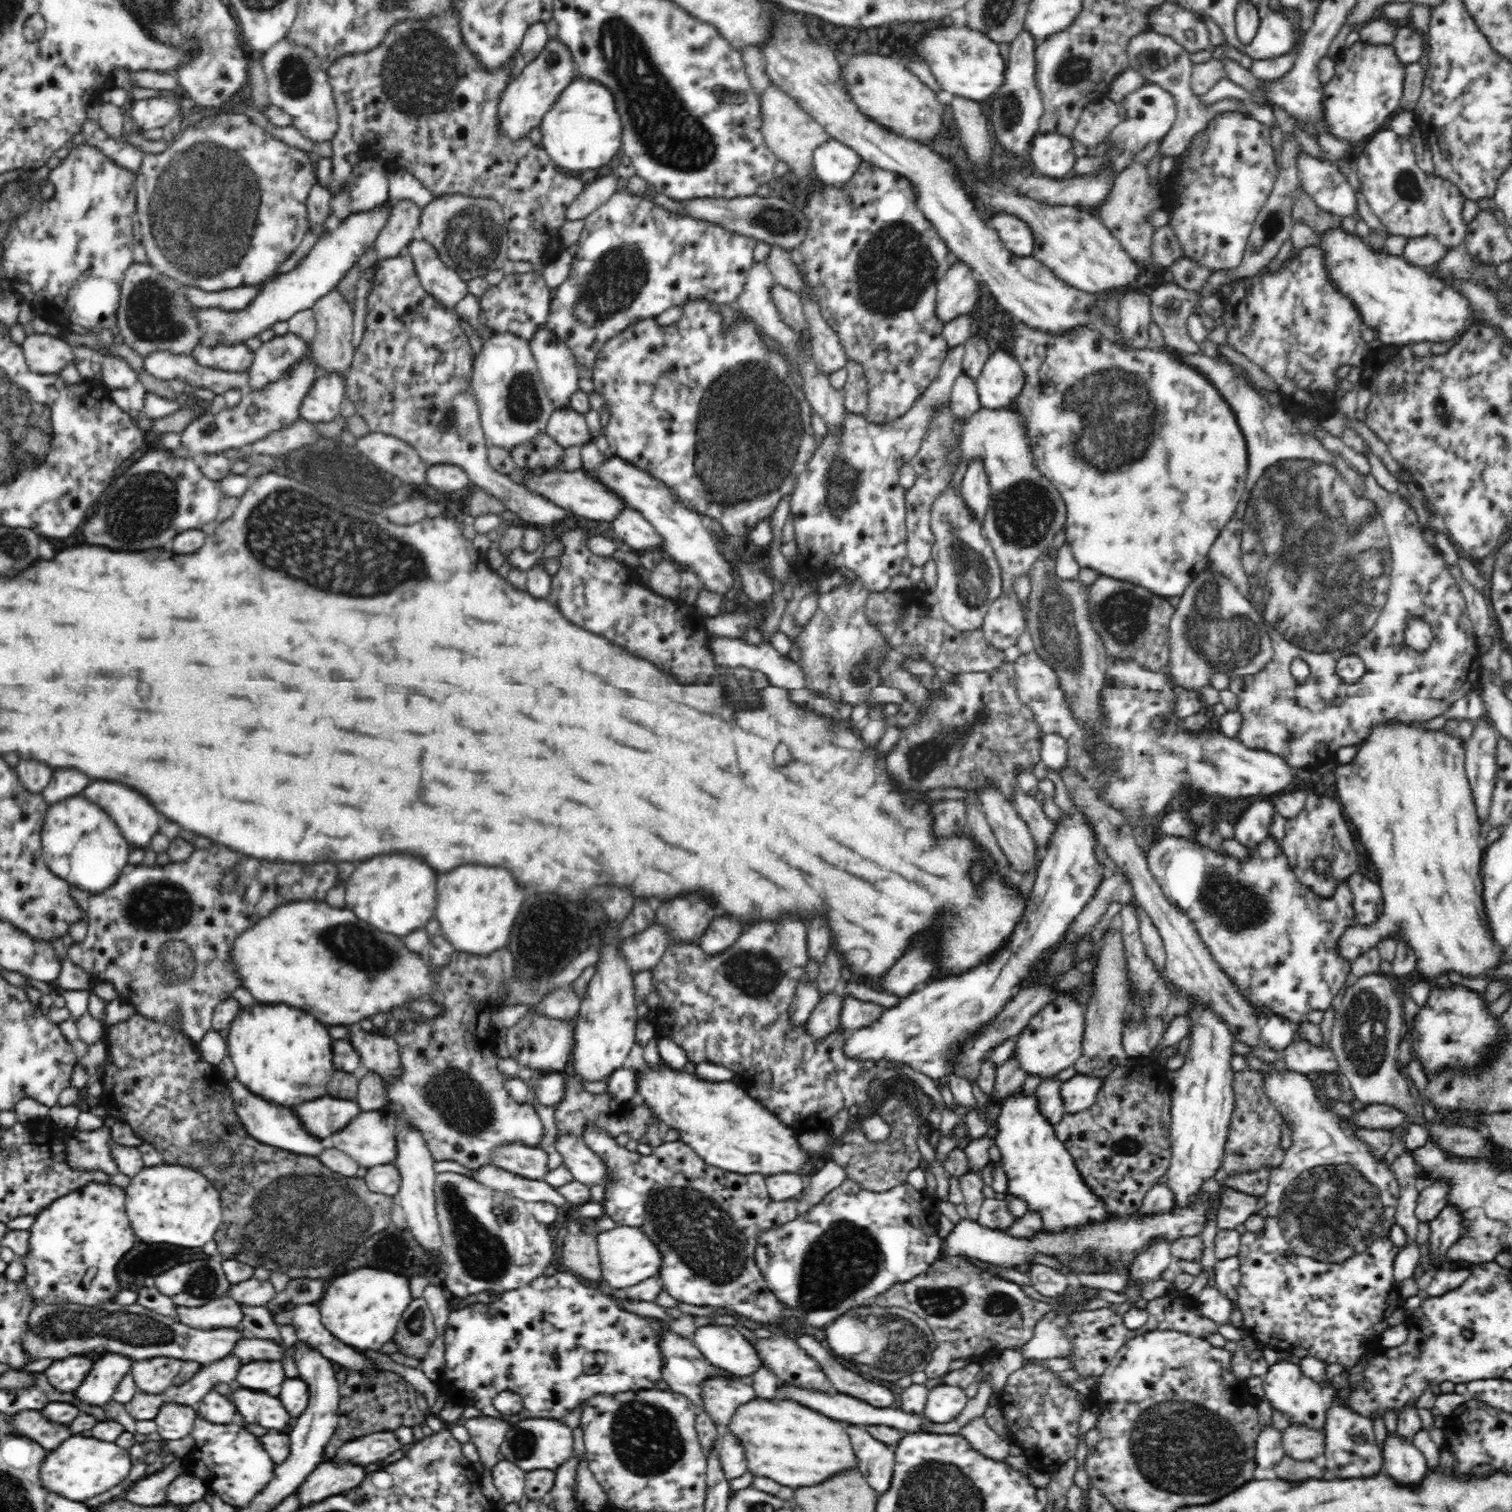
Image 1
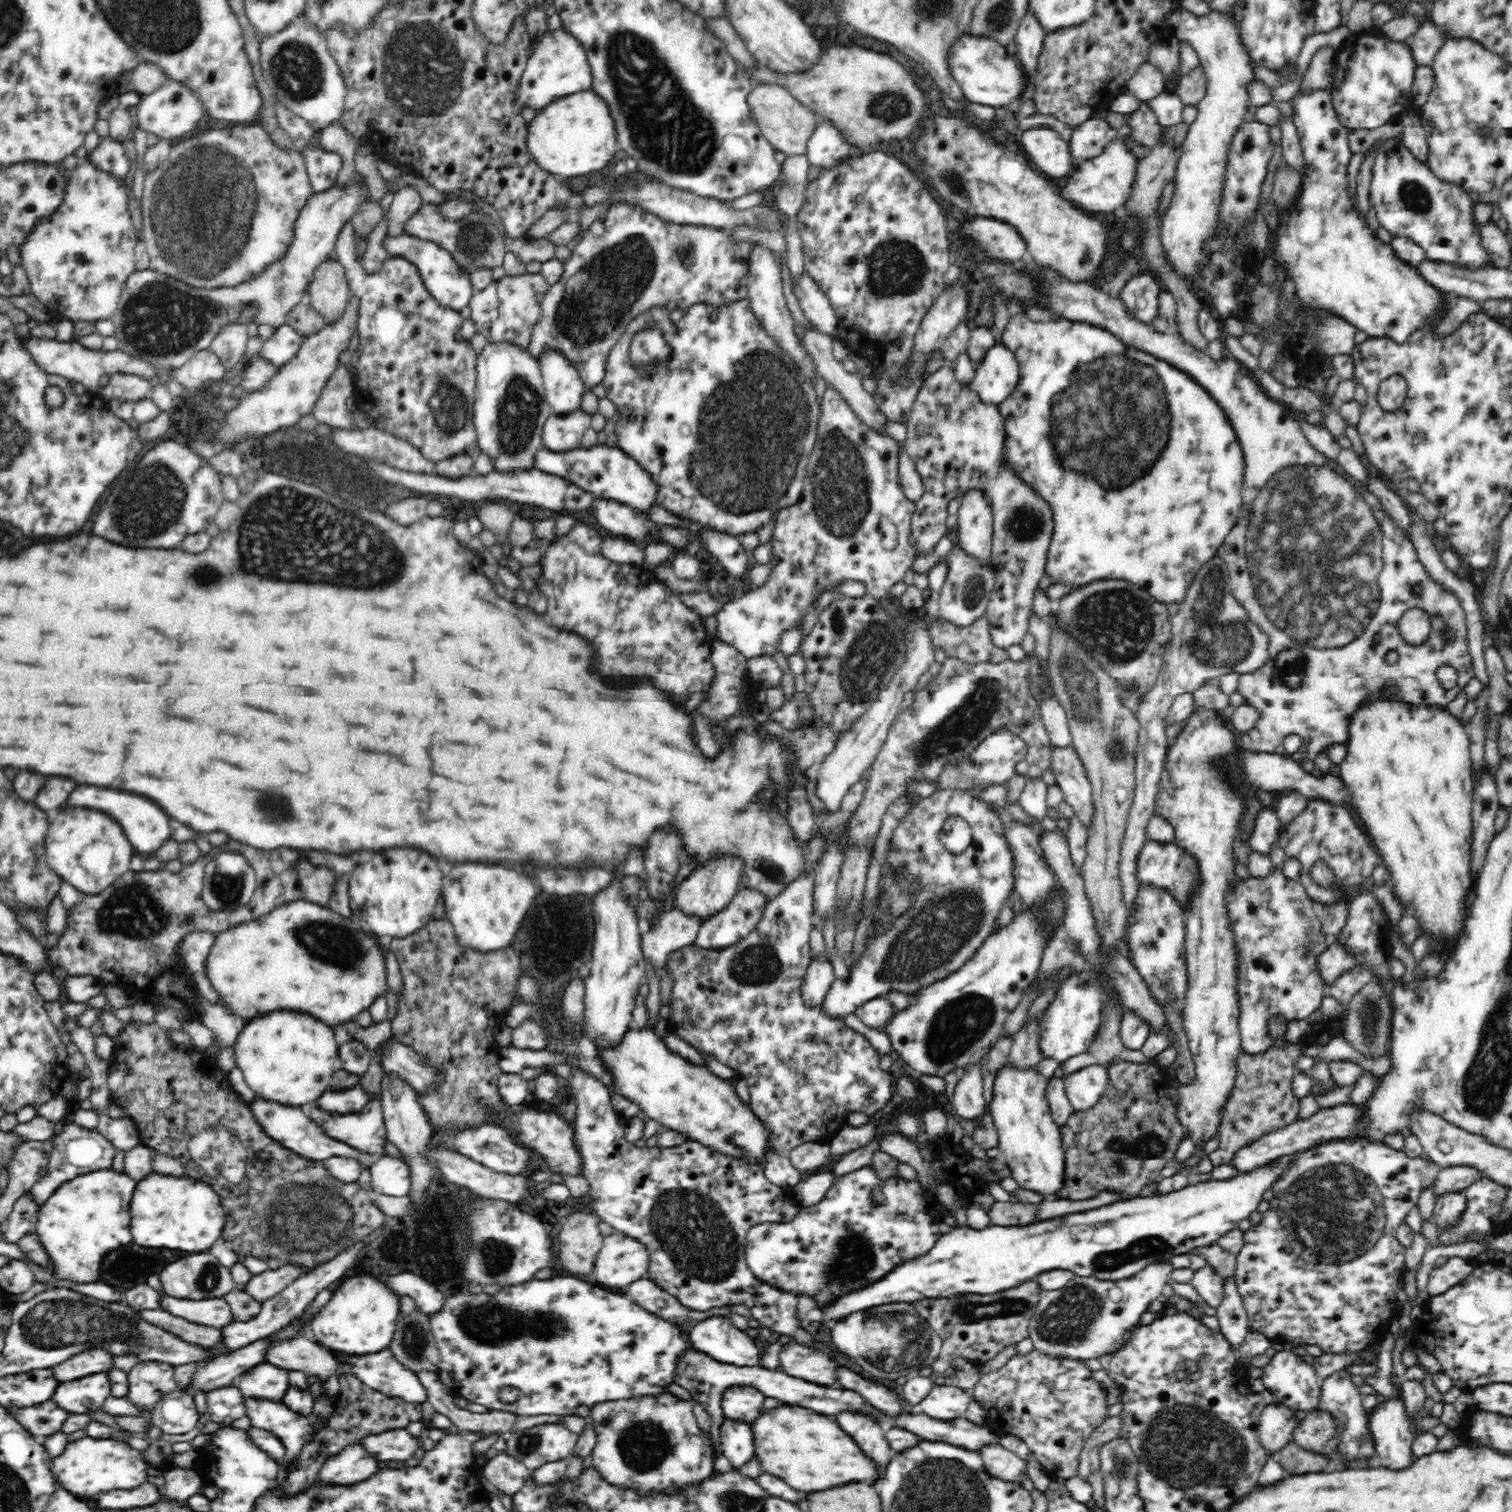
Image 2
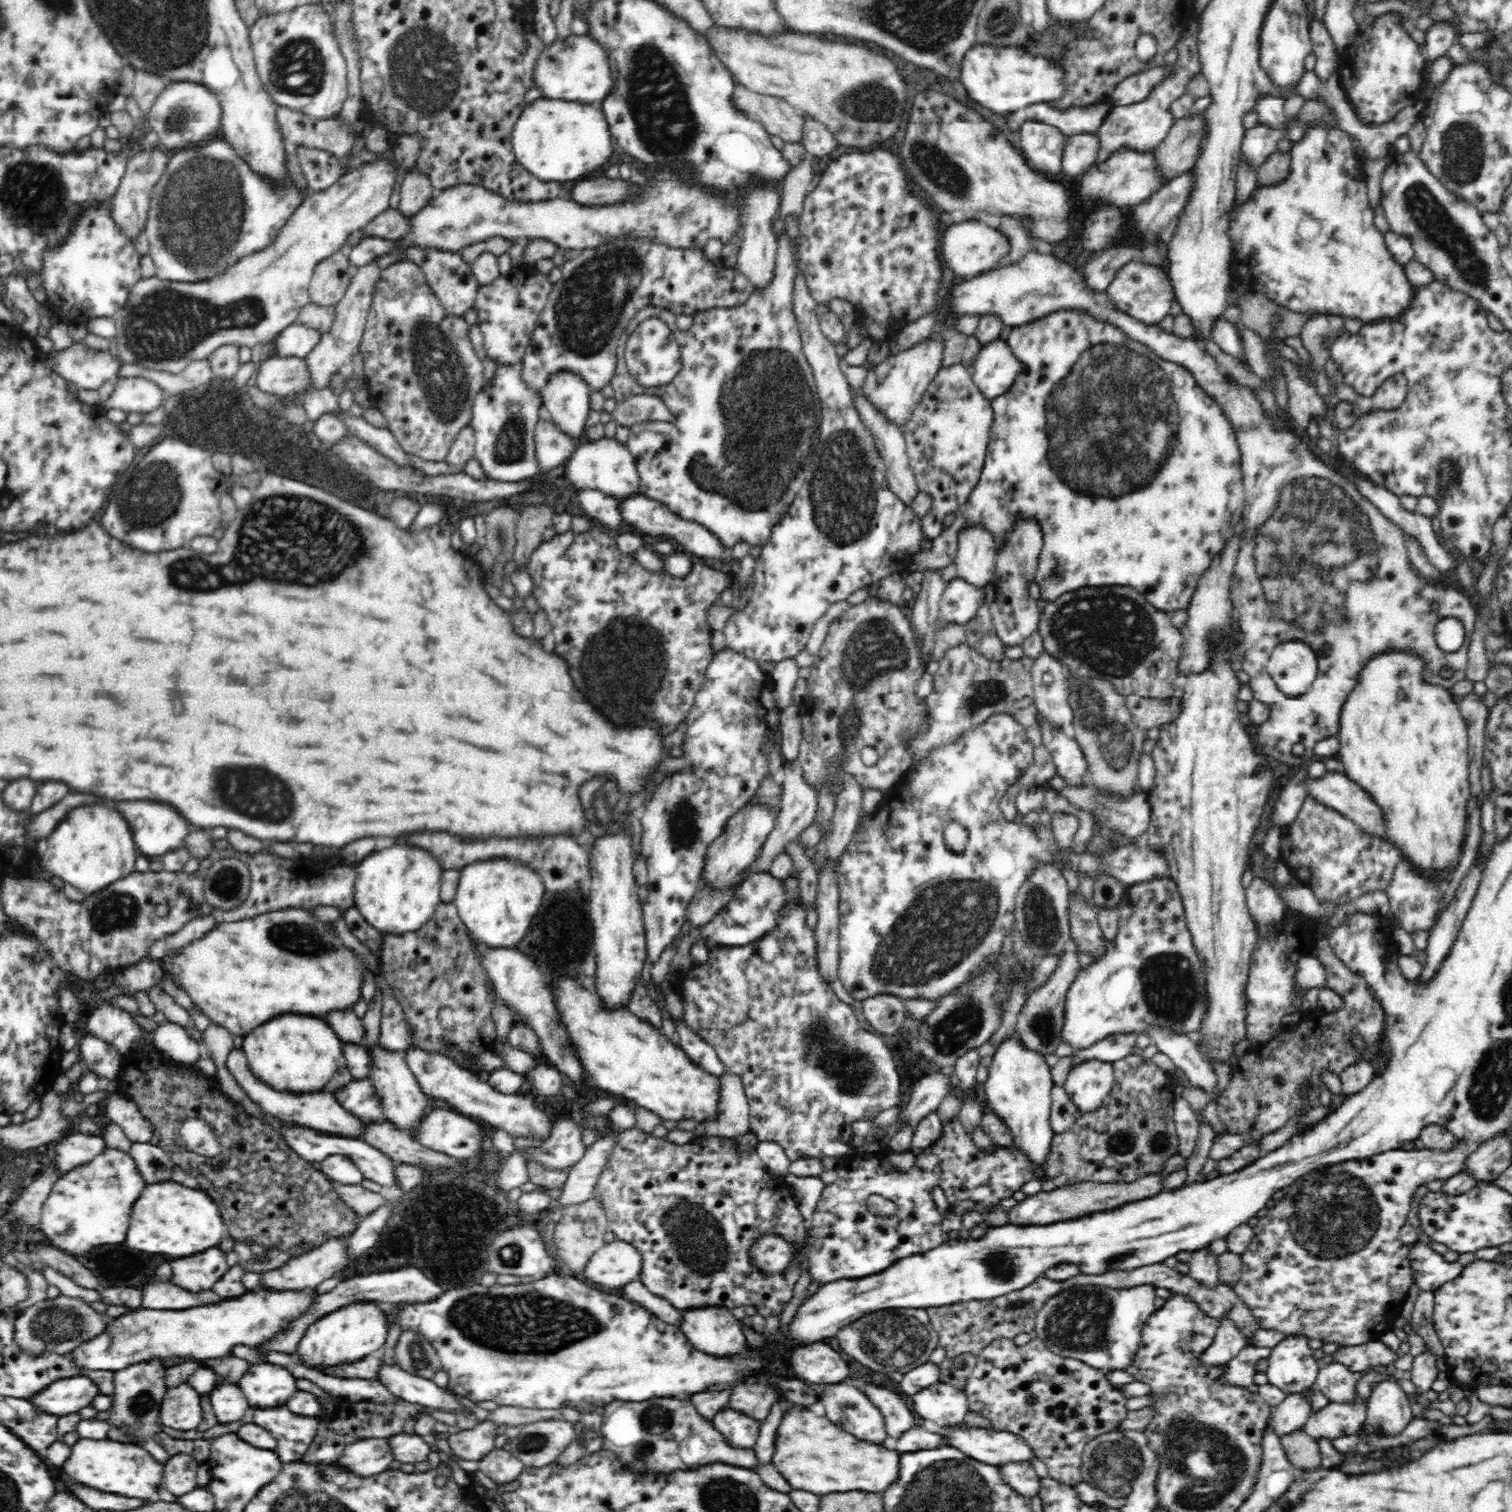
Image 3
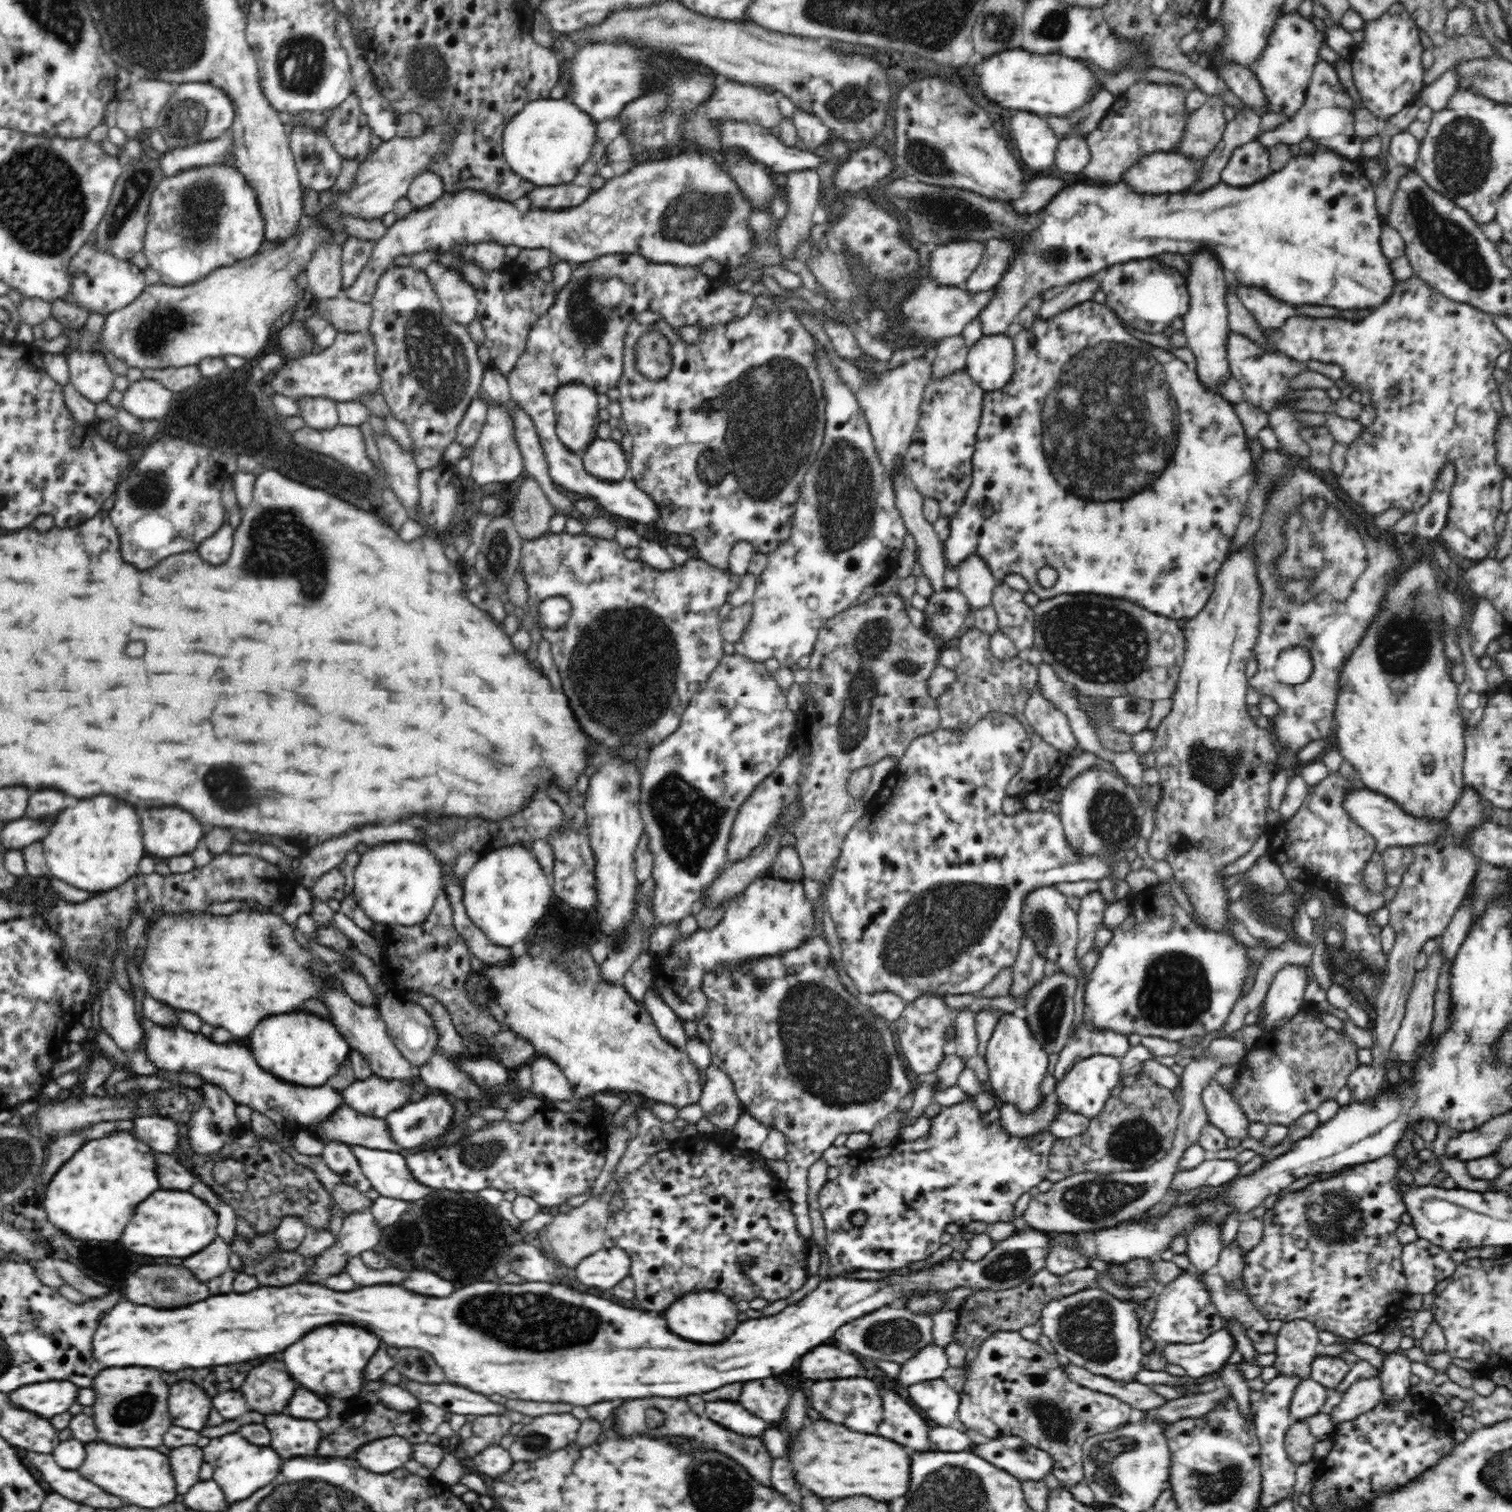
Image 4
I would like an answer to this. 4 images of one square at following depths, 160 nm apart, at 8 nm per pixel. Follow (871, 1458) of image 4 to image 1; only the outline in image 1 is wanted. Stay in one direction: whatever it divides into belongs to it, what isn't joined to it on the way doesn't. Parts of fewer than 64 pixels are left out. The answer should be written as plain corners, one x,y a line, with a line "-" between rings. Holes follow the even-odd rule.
754,1400
740,1406
738,1416
734,1416
730,1430
734,1430
746,1452
748,1468
756,1476
766,1476
778,1484
790,1488
806,1488
822,1484
824,1480
858,1468
858,1458
854,1454
852,1442
846,1434
844,1422
830,1420
806,1406
784,1400
784,1432
782,1432
782,1402

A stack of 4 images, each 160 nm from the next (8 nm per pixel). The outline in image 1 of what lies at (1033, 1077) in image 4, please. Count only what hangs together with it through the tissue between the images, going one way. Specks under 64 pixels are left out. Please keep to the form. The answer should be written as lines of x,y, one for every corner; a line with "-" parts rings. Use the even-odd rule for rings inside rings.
1022,1090
1006,1095
995,1108
996,1129
998,1134
994,1138
996,1148
1000,1150
1000,1164
1008,1178
1008,1194
1018,1197
1026,1202
1028,1210
1040,1211
1042,1226
1048,1230
1075,1227
1088,1221
1097,1221
1106,1218
1105,1206
1089,1192
1084,1184
1078,1169
1075,1167
1072,1155
1066,1145
1057,1138
1054,1124
1046,1119
1038,1106
1036,1094
1024,1094

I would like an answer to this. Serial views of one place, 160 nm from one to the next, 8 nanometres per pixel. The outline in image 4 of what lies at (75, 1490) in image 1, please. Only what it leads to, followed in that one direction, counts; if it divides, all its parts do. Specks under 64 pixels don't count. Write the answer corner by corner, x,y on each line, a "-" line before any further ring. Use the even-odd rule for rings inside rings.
88,1444
88,1460
80,1468
86,1478
90,1478
94,1484
104,1488
106,1492
136,1504
140,1508
158,1508
168,1502
172,1502
178,1492
176,1492
176,1480
172,1474
172,1466
168,1456
160,1454
158,1450
152,1448
118,1448
118,1446
106,1446
106,1444

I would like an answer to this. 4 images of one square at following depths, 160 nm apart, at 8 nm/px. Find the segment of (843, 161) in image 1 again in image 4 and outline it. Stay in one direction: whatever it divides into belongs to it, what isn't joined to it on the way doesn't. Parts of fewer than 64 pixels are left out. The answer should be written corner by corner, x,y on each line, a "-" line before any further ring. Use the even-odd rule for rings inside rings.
798,107
790,119
796,127
797,137
809,149
814,150
828,140
831,132
818,115

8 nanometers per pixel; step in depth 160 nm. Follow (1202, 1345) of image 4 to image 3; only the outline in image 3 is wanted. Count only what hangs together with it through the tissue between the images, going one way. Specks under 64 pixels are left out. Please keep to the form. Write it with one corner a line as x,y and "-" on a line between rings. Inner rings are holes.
1229,1318
1219,1319
1214,1342
1196,1357
1196,1363
1202,1369
1221,1368
1231,1362
1238,1354
1247,1348
1248,1342

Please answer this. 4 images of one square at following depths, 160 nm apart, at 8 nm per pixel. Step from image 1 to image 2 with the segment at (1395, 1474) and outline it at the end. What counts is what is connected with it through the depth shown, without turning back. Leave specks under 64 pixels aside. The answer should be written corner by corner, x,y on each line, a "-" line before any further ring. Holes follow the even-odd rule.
1401,1398
1399,1401
1380,1402
1370,1410
1370,1414
1367,1417
1370,1438
1373,1439
1375,1452
1380,1457
1380,1464
1390,1470
1402,1470
1415,1458
1411,1449
1415,1436
1410,1433
1410,1424
1412,1422
1408,1418
1406,1408

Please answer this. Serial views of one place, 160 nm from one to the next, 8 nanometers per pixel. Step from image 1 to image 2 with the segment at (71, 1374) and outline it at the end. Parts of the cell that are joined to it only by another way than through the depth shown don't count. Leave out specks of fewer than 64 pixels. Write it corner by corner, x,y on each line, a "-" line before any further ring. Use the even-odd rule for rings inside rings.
101,1347
74,1354
55,1367
58,1380
76,1380
90,1374
108,1372
114,1368
114,1355

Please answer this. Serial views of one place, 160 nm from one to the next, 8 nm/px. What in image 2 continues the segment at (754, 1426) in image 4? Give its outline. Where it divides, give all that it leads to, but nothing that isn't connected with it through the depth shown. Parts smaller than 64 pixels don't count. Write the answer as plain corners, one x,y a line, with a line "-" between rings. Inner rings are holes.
724,1418
720,1426
720,1444
724,1450
724,1456
730,1458
732,1466
738,1468
744,1462
748,1462
754,1454
754,1432
748,1422
738,1422
732,1418

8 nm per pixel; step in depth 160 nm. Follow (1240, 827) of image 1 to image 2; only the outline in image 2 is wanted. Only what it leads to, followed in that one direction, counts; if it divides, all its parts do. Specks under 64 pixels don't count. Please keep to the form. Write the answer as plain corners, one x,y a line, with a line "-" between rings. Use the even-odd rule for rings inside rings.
1263,806
1257,814
1254,830
1248,839
1251,850
1261,855
1270,855
1274,844
1281,838
1284,825
1274,809

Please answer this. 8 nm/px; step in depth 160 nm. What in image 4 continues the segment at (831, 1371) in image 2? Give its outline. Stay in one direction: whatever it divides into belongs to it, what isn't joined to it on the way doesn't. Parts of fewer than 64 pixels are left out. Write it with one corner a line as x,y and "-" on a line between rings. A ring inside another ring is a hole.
818,1346
800,1360
804,1378
852,1378
862,1370
862,1362
854,1354
846,1354
836,1346

